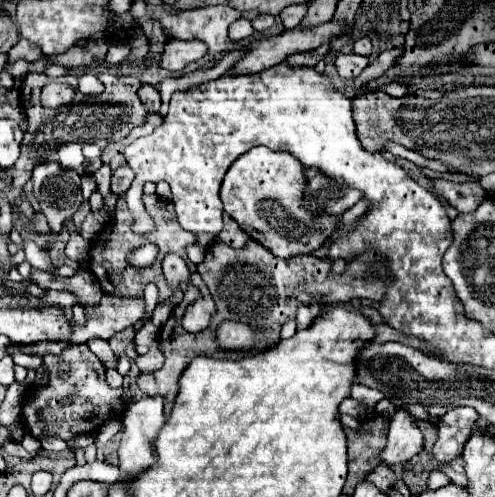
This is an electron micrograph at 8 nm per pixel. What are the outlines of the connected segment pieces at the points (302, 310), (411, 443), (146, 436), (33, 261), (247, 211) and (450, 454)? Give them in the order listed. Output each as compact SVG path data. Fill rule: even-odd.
M317 303L309 306L299 306L298 313L296 313L296 329L308 329L319 312L320 304Z
M396 411L390 421L390 429L386 435L386 447L380 451L380 461L394 467L406 463L410 457L422 451L424 439L420 429L416 427L416 419L406 411Z
M152 395L152 397L142 397L140 401L134 401L130 405L130 409L124 411L122 423L122 439L120 439L120 477L124 479L124 475L136 475L136 471L144 471L144 467L150 467L156 461L156 453L152 447L152 439L156 439L156 431L160 431L160 427L164 425L166 417L164 417L164 397L162 395Z
M24 240L22 247L25 252L26 260L33 268L46 271L49 269L49 266L52 266L49 253L41 249L33 241ZM48 263L50 264L49 266Z
M258 145L230 165L220 187L220 199L224 203L224 211L240 225L242 231L266 245L276 257L288 259L292 255L312 253L318 249L334 233L338 219L334 215L308 215L308 211L300 207L304 179L304 167L300 167L292 155Z
M456 407L448 411L438 425L438 441L432 449L432 457L438 463L450 463L454 461L462 449L468 437L472 435L472 423L478 421L476 411L472 407Z

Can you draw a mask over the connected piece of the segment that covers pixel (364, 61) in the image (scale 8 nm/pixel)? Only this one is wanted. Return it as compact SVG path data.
M340 53L336 57L336 69L344 79L354 79L366 65L368 65L368 57L362 57L356 53L350 53L350 55Z

